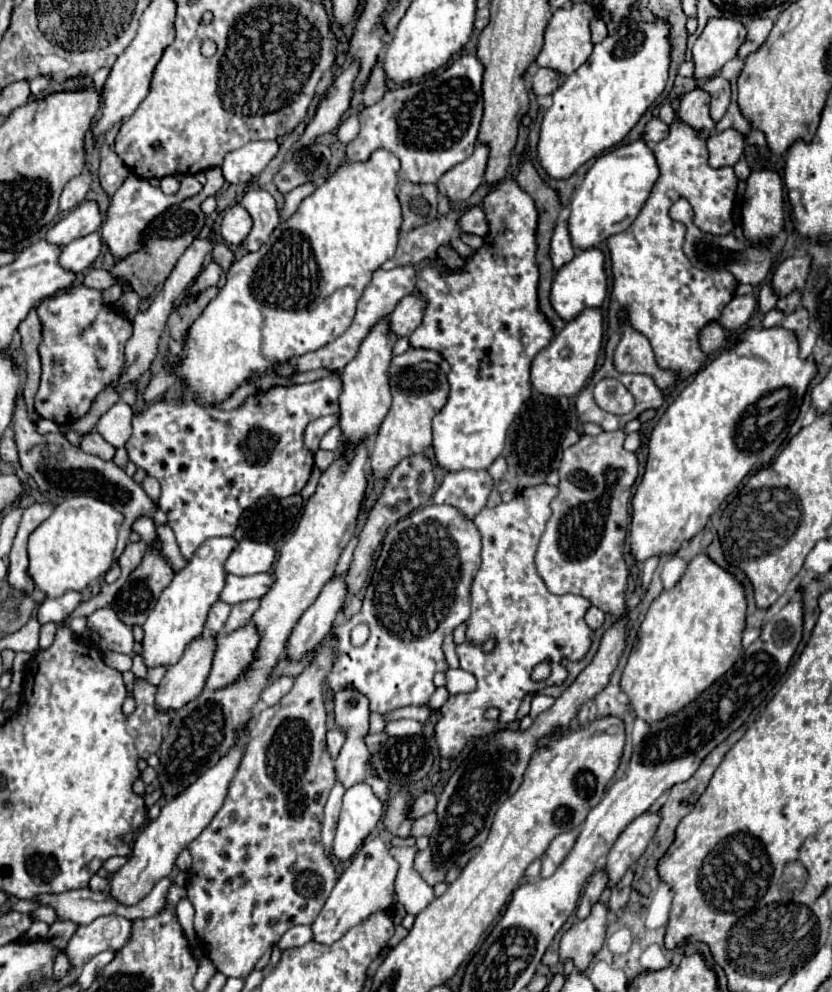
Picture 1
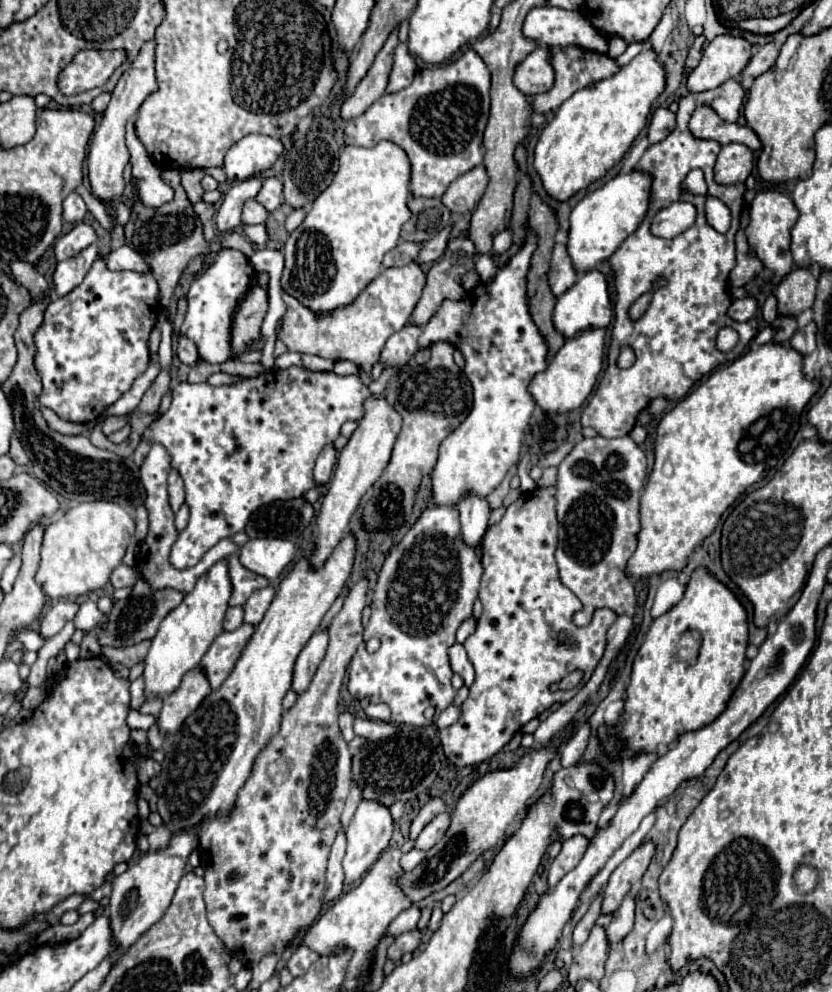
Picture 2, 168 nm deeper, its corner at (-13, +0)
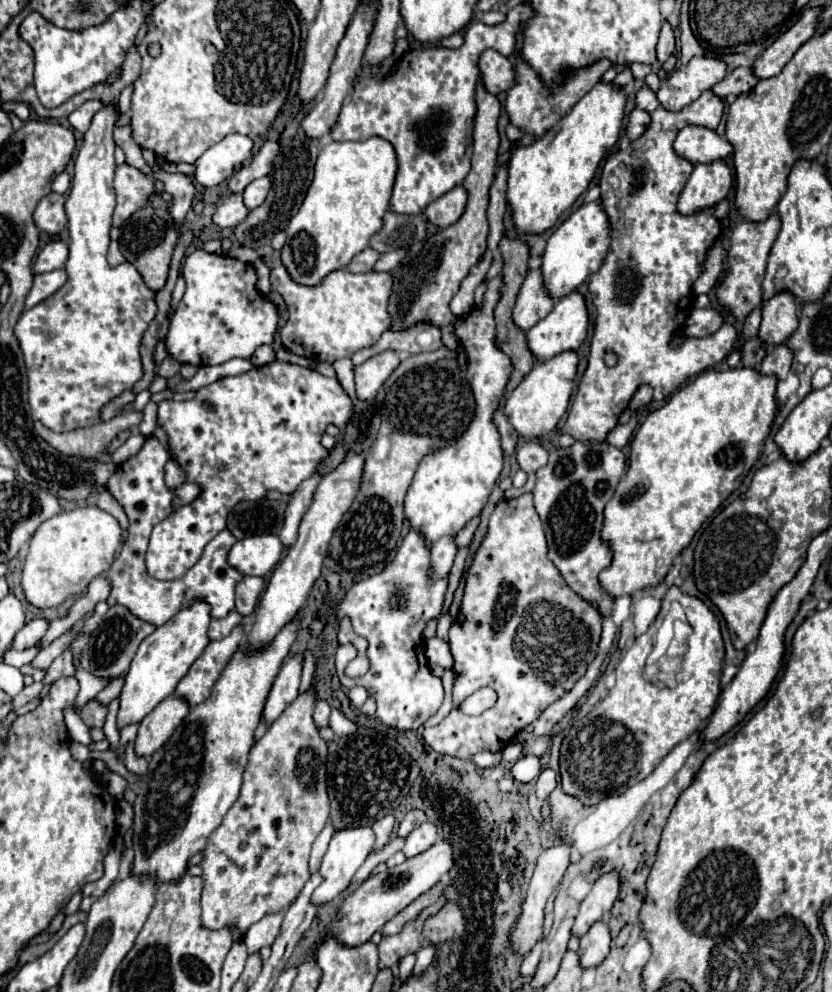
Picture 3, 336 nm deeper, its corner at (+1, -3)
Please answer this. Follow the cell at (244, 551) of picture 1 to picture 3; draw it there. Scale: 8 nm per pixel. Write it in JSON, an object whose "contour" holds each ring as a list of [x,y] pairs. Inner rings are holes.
{"contour":[[[254,535],[234,543],[228,553],[228,563],[242,575],[264,577],[282,557],[282,541],[276,535]]]}

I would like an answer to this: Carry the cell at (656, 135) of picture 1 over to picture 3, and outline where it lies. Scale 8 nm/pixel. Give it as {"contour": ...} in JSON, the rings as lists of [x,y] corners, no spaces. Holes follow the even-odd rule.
{"contour":[[[634,109],[630,113],[630,119],[628,119],[628,127],[626,127],[626,135],[630,141],[636,141],[644,131],[646,127],[650,125],[652,117],[648,111],[642,111],[642,109]]]}

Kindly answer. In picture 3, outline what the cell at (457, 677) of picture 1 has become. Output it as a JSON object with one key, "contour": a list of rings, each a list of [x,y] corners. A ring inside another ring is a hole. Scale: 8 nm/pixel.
{"contour":[[[432,637],[426,641],[426,657],[432,665],[440,665],[444,669],[452,669],[454,667],[454,657],[450,653],[450,647],[446,641]]]}

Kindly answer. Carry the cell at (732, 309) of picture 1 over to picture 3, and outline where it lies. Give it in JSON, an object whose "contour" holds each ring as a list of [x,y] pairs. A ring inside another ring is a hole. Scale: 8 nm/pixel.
{"contour":[[[692,309],[684,323],[684,333],[690,337],[706,337],[716,333],[724,325],[724,317],[718,309]]]}

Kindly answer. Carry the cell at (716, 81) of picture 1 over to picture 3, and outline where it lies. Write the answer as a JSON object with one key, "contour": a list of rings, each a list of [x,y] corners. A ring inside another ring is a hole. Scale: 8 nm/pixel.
{"contour":[[[704,91],[692,105],[686,105],[680,111],[668,111],[664,107],[658,107],[652,113],[652,123],[646,129],[646,133],[632,141],[628,149],[622,149],[614,153],[604,169],[600,179],[602,199],[604,199],[604,211],[608,213],[608,219],[612,223],[612,243],[608,249],[608,255],[602,263],[602,267],[590,277],[588,289],[592,293],[592,301],[596,305],[596,319],[598,325],[594,325],[592,345],[590,345],[590,359],[586,373],[578,385],[578,393],[574,397],[574,403],[568,411],[568,419],[562,427],[562,433],[572,435],[576,441],[604,441],[606,435],[616,427],[620,413],[628,407],[632,395],[640,385],[650,385],[654,389],[654,399],[664,401],[668,399],[682,383],[696,377],[698,373],[714,367],[720,363],[736,343],[736,329],[725,323],[722,329],[708,335],[708,337],[686,337],[680,347],[672,347],[670,341],[674,335],[680,333],[682,325],[686,323],[692,307],[694,307],[694,281],[704,271],[704,261],[708,249],[716,243],[720,235],[720,221],[714,217],[714,207],[704,209],[698,215],[678,215],[676,203],[678,197],[692,173],[692,163],[678,157],[672,143],[676,133],[690,123],[696,123],[696,109],[708,109],[708,123],[706,127],[714,127],[716,113],[714,109],[724,109],[722,97],[714,95],[712,91]],[[622,275],[630,275],[630,279],[620,285]],[[628,287],[628,289],[626,289]],[[606,351],[614,351],[618,355],[616,367],[606,367],[602,361],[602,355]]]}

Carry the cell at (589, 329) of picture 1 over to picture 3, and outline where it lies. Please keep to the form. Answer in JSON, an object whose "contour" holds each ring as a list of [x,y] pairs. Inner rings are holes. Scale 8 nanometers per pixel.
{"contour":[[[564,351],[544,363],[536,363],[534,369],[524,377],[524,381],[506,397],[502,411],[522,437],[526,439],[540,437],[558,425],[560,417],[568,411],[576,371],[578,371],[578,353]]]}

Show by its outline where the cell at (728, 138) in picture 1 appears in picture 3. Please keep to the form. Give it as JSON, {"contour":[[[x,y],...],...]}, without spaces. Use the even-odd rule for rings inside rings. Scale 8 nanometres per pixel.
{"contour":[[[726,161],[700,163],[694,167],[678,201],[680,215],[694,215],[720,203],[732,187],[732,171]]]}

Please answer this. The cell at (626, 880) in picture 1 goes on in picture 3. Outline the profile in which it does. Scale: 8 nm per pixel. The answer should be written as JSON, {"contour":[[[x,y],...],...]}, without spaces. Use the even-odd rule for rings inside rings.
{"contour":[[[596,921],[586,935],[580,937],[580,965],[582,967],[592,967],[598,965],[606,959],[610,951],[610,927],[606,921]]]}

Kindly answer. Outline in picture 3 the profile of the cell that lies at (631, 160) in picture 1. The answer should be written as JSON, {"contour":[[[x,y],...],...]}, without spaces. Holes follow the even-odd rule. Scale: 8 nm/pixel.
{"contour":[[[602,199],[580,205],[568,219],[564,219],[562,225],[550,235],[546,251],[542,253],[542,275],[550,297],[560,299],[564,293],[572,293],[572,289],[578,289],[580,283],[596,273],[608,253],[610,239],[612,227],[602,207]]]}

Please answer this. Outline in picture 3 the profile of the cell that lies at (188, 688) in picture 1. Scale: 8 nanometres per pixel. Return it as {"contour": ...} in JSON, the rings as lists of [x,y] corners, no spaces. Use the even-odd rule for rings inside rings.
{"contour":[[[178,695],[166,697],[140,723],[136,747],[134,747],[136,753],[150,757],[156,749],[160,749],[160,745],[164,745],[164,741],[168,741],[168,737],[174,733],[176,725],[180,725],[180,721],[186,715],[188,715],[188,701],[186,699],[182,699]]]}

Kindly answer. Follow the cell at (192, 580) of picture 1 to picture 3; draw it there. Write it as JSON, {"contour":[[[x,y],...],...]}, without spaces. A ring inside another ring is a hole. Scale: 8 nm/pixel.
{"contour":[[[194,601],[190,607],[180,609],[168,623],[156,627],[156,631],[140,643],[126,673],[124,689],[120,693],[118,727],[124,727],[128,723],[140,723],[162,699],[170,697],[176,691],[178,681],[188,673],[190,665],[200,657],[210,641],[208,625],[210,605],[206,601]]]}

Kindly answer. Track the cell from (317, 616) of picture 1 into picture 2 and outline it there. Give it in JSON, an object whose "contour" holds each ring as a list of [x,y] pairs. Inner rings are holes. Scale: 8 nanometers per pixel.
{"contour":[[[316,632],[304,650],[298,654],[296,666],[294,666],[294,678],[292,678],[292,690],[296,694],[302,694],[306,686],[310,684],[310,678],[314,678],[316,668],[320,666],[324,654],[328,648],[328,632]]]}

